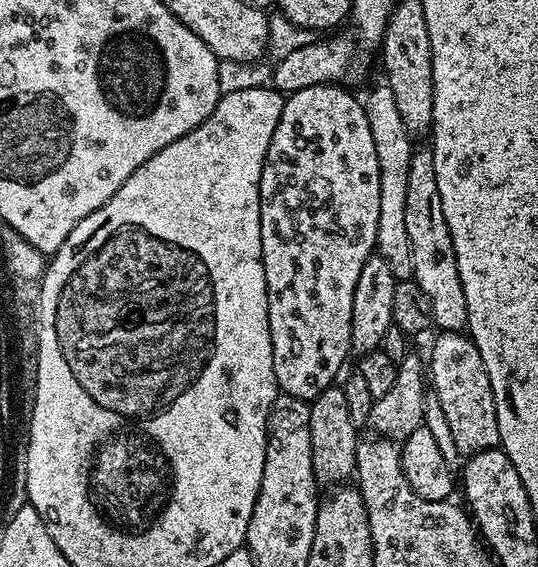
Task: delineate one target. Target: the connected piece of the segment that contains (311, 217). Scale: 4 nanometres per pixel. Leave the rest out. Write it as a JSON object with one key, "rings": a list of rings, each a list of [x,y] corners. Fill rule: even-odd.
{"rings":[[[317,83],[307,89],[299,89],[292,92],[286,98],[283,105],[283,113],[279,117],[279,125],[271,137],[271,145],[265,154],[265,164],[261,170],[261,260],[265,270],[265,280],[267,281],[267,305],[269,306],[269,336],[271,337],[271,349],[273,350],[273,368],[277,378],[278,388],[286,395],[293,395],[297,399],[311,401],[323,393],[323,389],[334,386],[337,374],[341,371],[341,366],[345,363],[345,358],[351,355],[351,301],[355,297],[355,281],[359,281],[359,273],[363,273],[363,265],[369,260],[370,255],[374,254],[377,245],[377,226],[379,225],[379,161],[375,157],[375,141],[371,137],[371,125],[367,125],[365,109],[360,98],[356,99],[352,95],[352,90],[346,89],[341,85],[332,83]]]}

